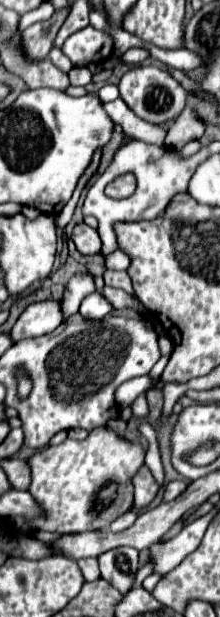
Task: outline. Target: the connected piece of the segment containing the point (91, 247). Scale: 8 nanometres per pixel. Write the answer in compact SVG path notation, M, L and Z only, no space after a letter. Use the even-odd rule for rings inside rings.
M80 223L72 231L72 241L82 255L96 255L102 249L102 239L96 229Z

